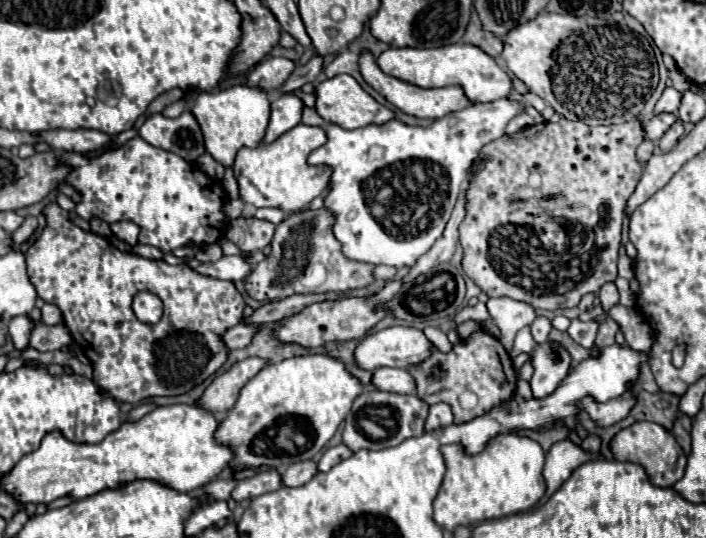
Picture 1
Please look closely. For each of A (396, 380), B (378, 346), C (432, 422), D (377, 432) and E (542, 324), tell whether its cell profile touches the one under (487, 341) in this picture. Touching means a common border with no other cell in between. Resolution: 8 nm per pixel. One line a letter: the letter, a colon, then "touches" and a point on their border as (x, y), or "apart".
A: touches (413, 380)
B: touches (423, 361)
C: touches (448, 405)
D: touches (422, 399)
E: apart

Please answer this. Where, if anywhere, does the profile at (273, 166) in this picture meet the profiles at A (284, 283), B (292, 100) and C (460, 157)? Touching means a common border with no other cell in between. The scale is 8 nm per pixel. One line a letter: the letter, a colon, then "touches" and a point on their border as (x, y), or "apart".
A: touches (295, 211)
B: touches (282, 134)
C: touches (320, 165)

